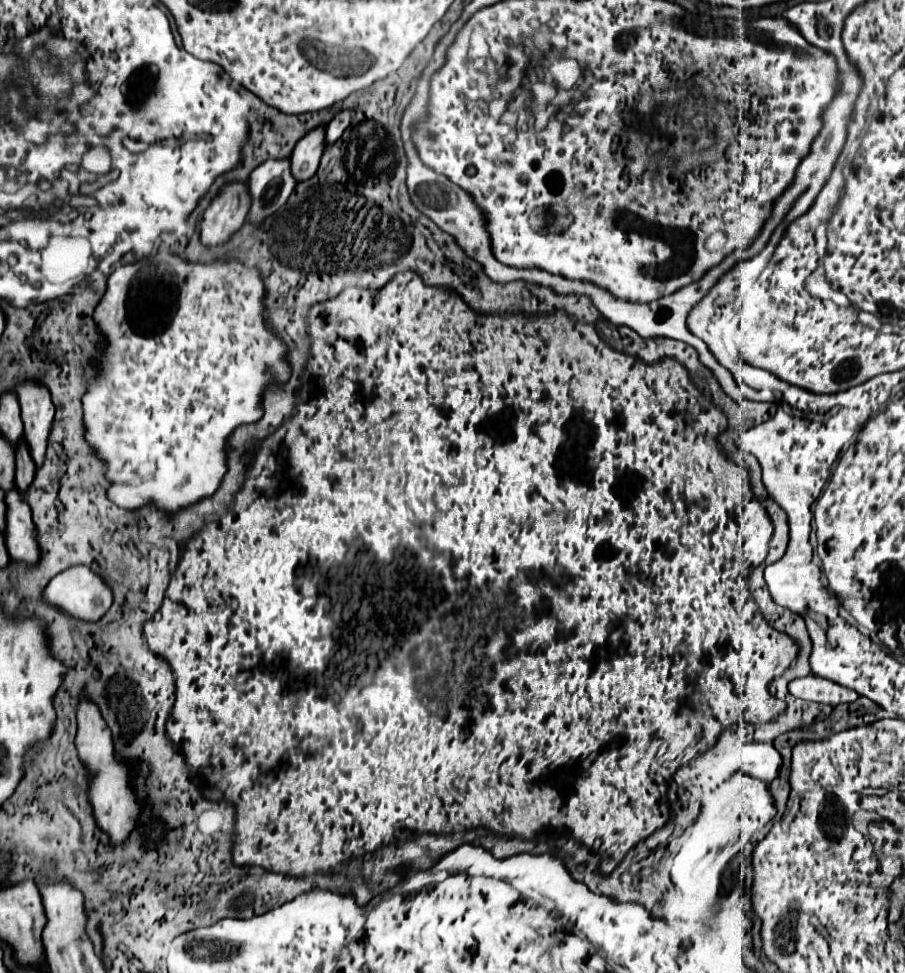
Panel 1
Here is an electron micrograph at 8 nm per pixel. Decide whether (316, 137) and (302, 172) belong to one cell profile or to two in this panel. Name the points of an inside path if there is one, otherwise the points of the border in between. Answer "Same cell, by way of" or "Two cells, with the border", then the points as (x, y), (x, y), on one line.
Same cell, by way of (309, 155), (309, 169)

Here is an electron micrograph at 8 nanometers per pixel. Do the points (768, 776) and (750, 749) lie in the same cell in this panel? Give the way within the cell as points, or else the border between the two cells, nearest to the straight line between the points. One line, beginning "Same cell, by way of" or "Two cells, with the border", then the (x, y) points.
Same cell, by way of (759, 763)

